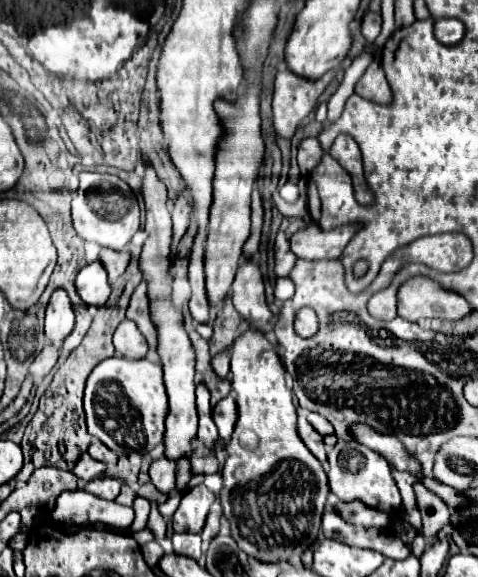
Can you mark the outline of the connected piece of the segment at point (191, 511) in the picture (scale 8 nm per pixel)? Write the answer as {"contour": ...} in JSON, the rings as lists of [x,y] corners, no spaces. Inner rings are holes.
{"contour":[[[205,485],[193,487],[189,493],[183,495],[173,515],[173,531],[175,533],[201,533],[205,525],[205,517],[213,501],[215,501],[215,495]]]}

